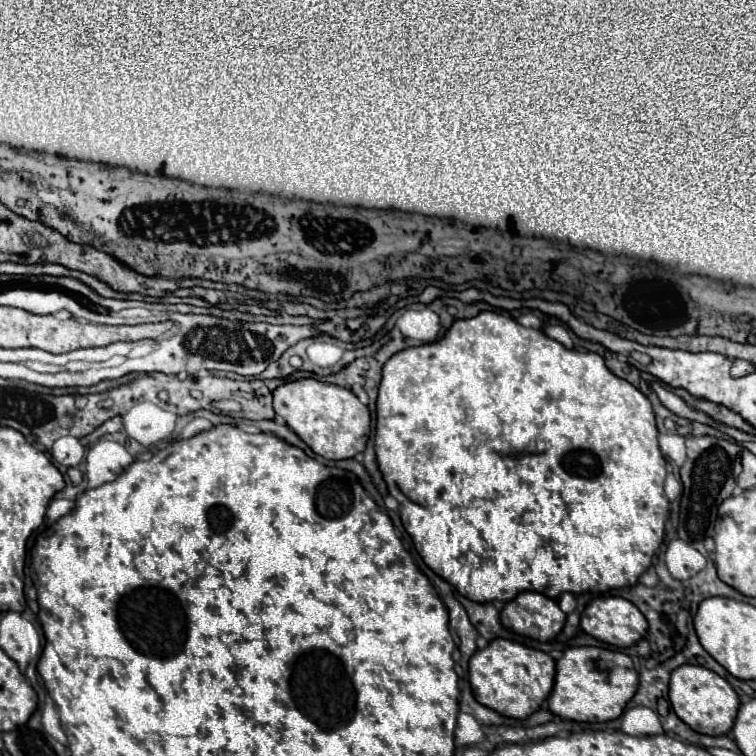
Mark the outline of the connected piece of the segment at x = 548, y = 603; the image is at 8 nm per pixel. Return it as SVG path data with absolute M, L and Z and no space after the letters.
M526 591L520 593L514 601L506 603L500 613L500 621L506 629L522 637L546 643L562 631L566 615L560 611L554 599L542 593Z

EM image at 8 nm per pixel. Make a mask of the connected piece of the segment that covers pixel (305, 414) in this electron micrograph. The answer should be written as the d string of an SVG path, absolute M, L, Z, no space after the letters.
M298 379L280 385L274 391L274 411L316 455L330 461L352 459L358 451L364 451L370 437L368 407L350 389L326 385L316 379Z

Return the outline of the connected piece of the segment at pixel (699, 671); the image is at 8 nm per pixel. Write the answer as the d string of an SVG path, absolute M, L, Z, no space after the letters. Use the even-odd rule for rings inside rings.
M682 665L682 667L674 669L672 677L670 677L670 695L668 697L670 697L674 713L692 731L702 733L702 735L712 735L712 737L730 733L738 707L740 707L738 695L730 687L730 683L726 679L722 679L720 675L716 675L714 671L700 667L700 665Z

